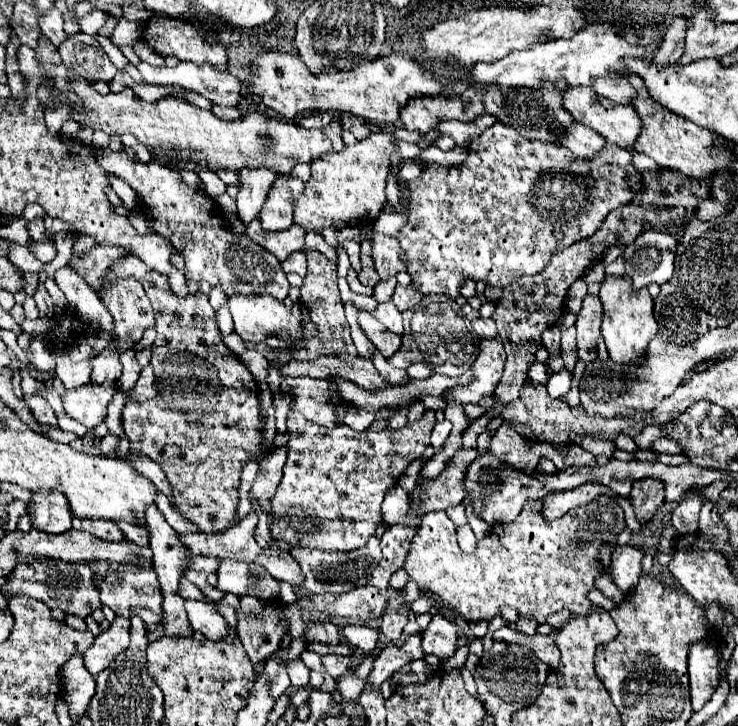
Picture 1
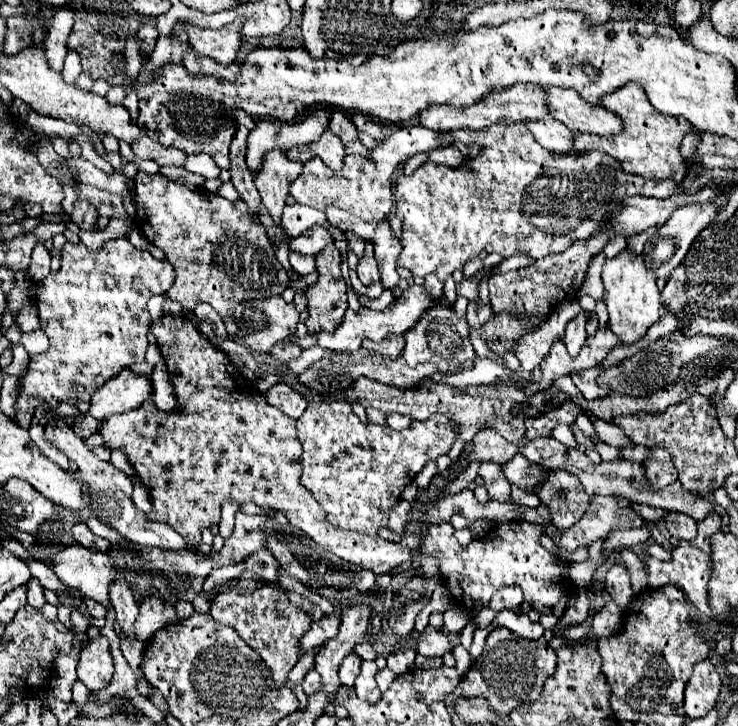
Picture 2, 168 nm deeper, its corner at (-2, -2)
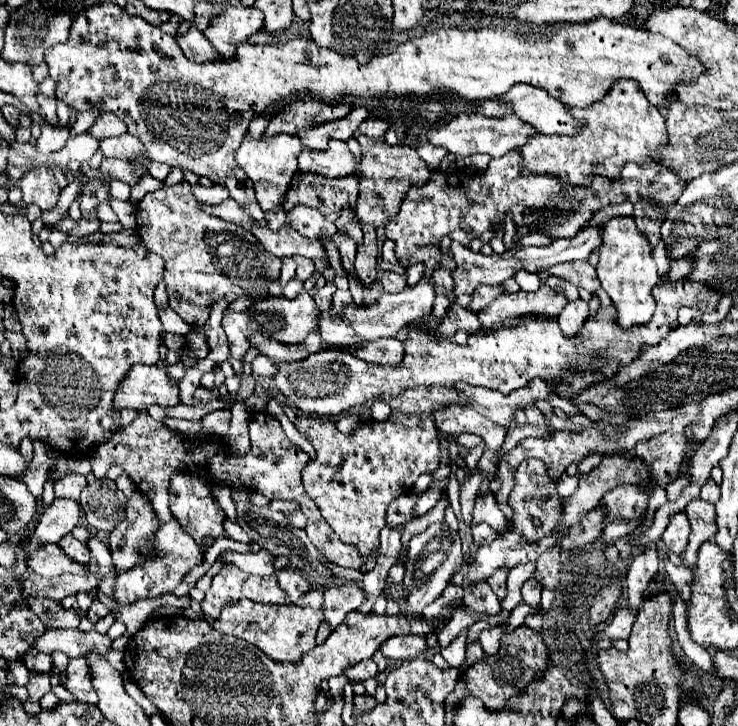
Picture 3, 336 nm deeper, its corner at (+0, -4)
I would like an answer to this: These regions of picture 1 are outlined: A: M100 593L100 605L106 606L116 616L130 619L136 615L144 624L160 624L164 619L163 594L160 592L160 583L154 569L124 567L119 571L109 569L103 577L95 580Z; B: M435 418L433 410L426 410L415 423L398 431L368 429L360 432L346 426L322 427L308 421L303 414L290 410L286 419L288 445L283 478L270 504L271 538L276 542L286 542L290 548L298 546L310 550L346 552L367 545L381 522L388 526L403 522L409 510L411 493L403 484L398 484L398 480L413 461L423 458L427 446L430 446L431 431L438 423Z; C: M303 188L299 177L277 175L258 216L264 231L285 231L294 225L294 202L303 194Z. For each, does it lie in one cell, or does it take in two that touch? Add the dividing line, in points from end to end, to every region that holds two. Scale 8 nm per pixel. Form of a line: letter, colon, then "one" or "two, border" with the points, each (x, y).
A: one
B: two, border (397, 484), (389, 489), (383, 498), (381, 514), (384, 521)
C: one

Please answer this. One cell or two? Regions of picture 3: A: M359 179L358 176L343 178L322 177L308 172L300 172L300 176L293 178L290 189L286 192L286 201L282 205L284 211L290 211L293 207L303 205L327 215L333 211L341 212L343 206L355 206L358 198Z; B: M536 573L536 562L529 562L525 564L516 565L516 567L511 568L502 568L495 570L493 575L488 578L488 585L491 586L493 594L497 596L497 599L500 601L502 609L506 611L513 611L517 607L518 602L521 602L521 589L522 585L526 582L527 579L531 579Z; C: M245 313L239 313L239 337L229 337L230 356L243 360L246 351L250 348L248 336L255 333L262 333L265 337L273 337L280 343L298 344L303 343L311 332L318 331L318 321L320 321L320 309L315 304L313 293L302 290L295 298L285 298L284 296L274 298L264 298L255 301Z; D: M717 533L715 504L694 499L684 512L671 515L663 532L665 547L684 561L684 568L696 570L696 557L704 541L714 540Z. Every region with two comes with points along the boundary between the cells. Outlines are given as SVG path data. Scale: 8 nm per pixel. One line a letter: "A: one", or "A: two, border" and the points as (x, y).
A: one
B: two, border (510, 570), (507, 573), (505, 582), (506, 595), (501, 601)
C: one
D: two, border (684, 512), (689, 526), (689, 534), (686, 546), (680, 556)

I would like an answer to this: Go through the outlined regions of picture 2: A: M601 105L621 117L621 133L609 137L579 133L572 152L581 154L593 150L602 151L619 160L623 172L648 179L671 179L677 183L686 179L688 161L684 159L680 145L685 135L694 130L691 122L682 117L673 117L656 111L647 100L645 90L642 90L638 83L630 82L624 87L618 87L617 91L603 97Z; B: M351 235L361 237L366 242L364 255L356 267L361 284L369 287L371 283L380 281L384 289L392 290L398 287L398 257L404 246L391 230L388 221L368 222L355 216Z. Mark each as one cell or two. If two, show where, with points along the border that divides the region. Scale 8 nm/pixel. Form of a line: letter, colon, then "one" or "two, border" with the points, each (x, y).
A: one
B: two, border (366, 242), (369, 242), (373, 247), (380, 280)

